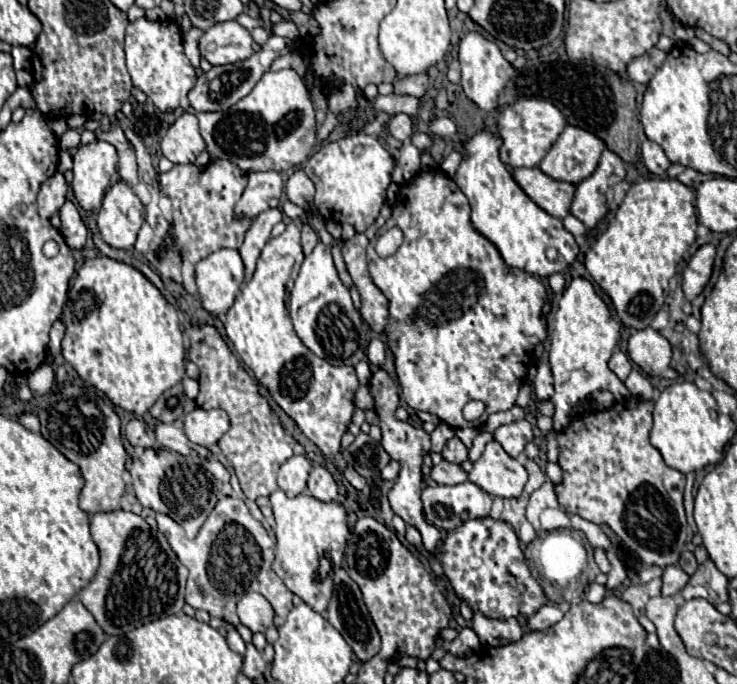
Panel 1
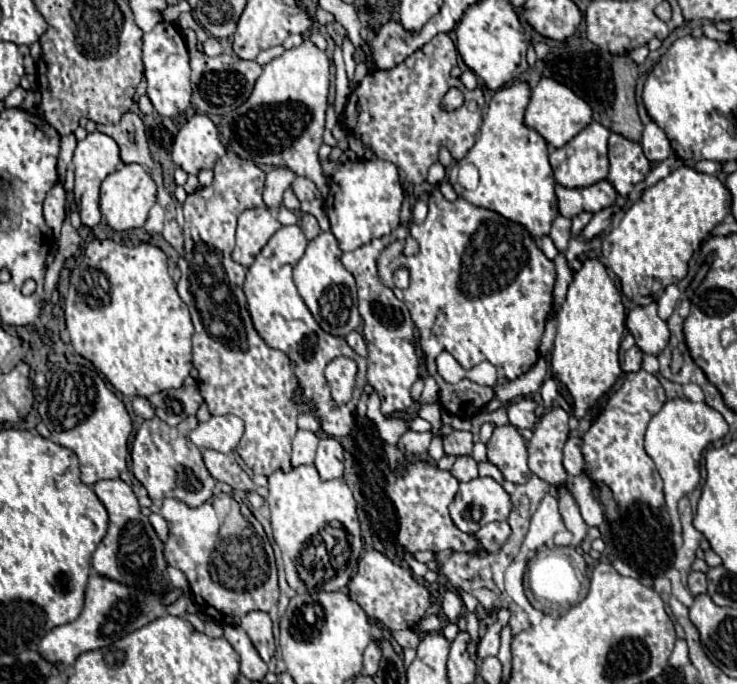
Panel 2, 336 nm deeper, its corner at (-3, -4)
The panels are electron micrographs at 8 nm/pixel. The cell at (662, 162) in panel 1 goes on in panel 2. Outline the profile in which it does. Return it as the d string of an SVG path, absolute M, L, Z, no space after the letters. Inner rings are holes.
M653 121L645 125L641 147L643 147L643 153L647 155L647 159L651 163L661 163L673 153L671 145L669 145L669 141L667 141L667 137L663 133L663 129L659 129Z

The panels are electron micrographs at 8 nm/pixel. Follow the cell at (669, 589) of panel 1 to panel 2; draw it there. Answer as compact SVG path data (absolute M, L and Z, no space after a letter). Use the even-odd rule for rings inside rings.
M691 571L689 573L689 579L687 579L687 589L693 597L701 595L707 591L707 579L705 579L705 573L697 573L697 571Z

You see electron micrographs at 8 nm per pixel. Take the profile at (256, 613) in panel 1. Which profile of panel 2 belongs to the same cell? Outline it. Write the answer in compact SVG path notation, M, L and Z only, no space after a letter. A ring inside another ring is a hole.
M251 611L247 613L239 623L249 639L253 641L257 653L263 661L269 661L275 653L275 639L273 639L273 623L271 617L263 611Z

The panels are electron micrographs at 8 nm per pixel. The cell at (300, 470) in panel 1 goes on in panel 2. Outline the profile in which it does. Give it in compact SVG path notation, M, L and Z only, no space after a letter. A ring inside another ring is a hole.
M297 431L293 439L293 455L291 455L291 467L299 465L311 465L315 459L315 447L319 443L319 437L311 431Z

